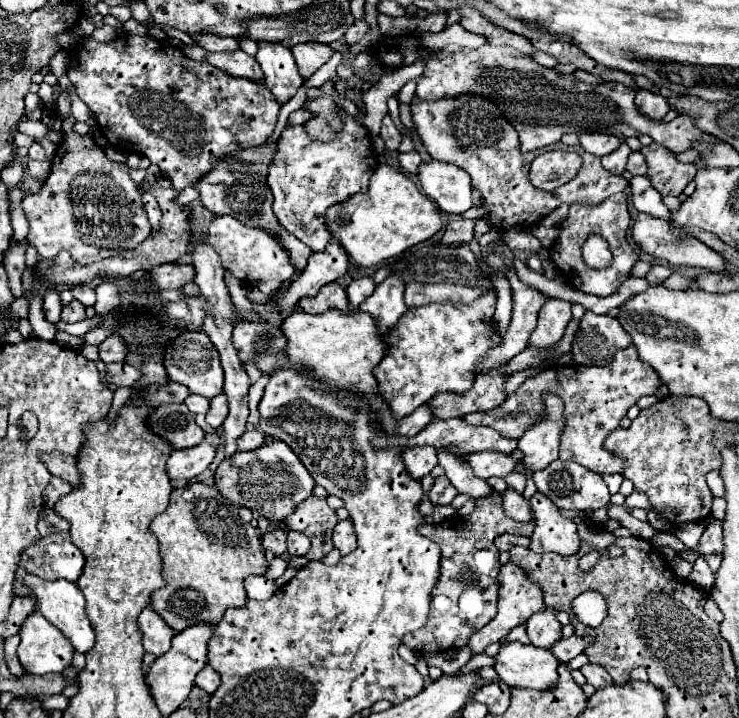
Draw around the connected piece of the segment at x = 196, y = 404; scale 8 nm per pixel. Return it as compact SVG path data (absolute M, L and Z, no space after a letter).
M193 393L185 399L185 405L189 407L191 413L203 413L205 415L209 411L209 399L205 399L201 395L193 395Z

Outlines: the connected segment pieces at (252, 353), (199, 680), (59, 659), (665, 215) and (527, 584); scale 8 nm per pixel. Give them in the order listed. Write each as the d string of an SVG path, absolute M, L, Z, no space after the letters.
M239 321L233 331L233 345L241 361L253 361L263 373L271 375L287 339L273 323Z
M205 665L201 673L195 677L195 685L205 689L207 693L215 693L219 687L219 673L211 665Z
M35 611L21 625L21 645L19 645L19 661L27 673L45 675L59 673L69 667L73 659L73 645L69 639L53 627L45 617Z
M633 177L629 181L629 189L631 189L631 203L637 211L653 215L653 217L661 217L671 223L671 211L663 205L661 193L653 189L647 177Z
M515 563L503 565L503 567L501 567L499 613L497 613L497 617L495 617L491 623L487 623L483 629L479 629L477 633L473 633L473 637L471 637L471 641L469 641L469 647L473 649L473 653L483 653L487 645L503 641L513 627L525 623L533 613L543 611L543 609L545 609L545 603L543 603L543 591L541 591L541 587L539 587L537 583L529 581L527 573L525 573L521 567L517 567Z

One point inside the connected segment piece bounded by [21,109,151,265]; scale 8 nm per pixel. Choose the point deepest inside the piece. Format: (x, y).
(89, 206)

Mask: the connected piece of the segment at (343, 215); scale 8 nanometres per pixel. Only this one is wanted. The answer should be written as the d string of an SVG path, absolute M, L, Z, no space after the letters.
M377 169L367 193L357 193L349 201L333 205L333 209L327 211L327 221L333 237L361 267L373 267L403 253L411 245L433 237L443 225L437 205L425 197L409 177L395 169Z

